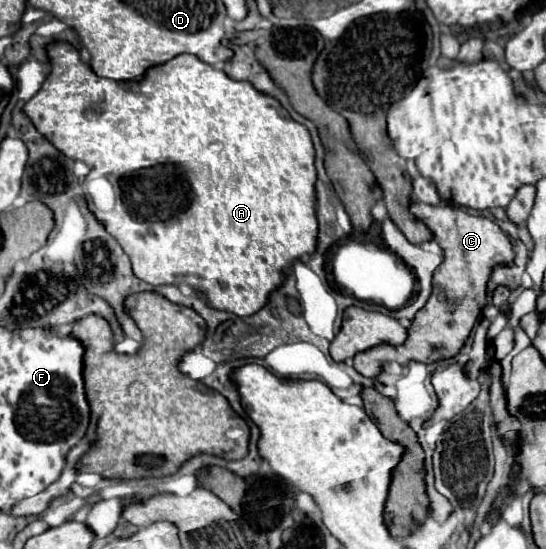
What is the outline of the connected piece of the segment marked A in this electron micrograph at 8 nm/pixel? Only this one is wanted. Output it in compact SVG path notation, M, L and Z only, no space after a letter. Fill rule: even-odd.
M55 42L49 46L51 56L51 74L43 82L37 96L33 96L23 112L33 120L37 130L65 156L73 160L83 160L91 172L89 180L97 176L105 176L115 190L115 206L113 210L105 212L103 216L97 216L107 232L121 244L125 254L133 262L133 272L137 278L145 280L153 286L163 284L175 284L181 286L191 284L199 292L207 296L207 302L211 308L231 312L235 316L253 316L259 312L271 298L271 292L279 288L281 274L293 268L297 260L303 256L311 256L317 250L317 236L319 236L319 222L317 222L317 170L315 170L315 148L311 142L309 130L295 122L289 112L275 100L273 96L253 88L253 84L243 80L229 78L223 70L217 70L203 60L199 60L193 54L181 54L169 60L169 64L161 64L157 68L151 68L145 80L141 82L117 82L109 78L101 78L93 72L93 68L87 62L81 62L81 54L67 42Z

